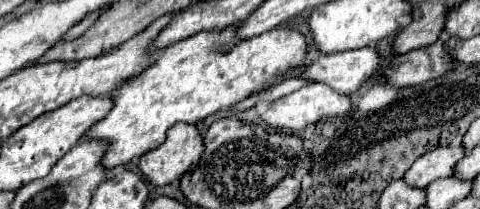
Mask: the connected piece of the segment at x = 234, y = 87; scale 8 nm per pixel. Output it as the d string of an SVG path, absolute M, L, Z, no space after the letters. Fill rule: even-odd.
M227 27L221 33L197 33L191 39L183 39L175 45L169 45L163 53L153 57L153 63L137 73L135 77L129 77L123 85L119 85L113 93L113 109L99 121L95 127L87 131L89 139L99 139L107 143L105 155L101 165L105 169L123 167L135 157L145 155L151 149L157 149L165 141L165 133L175 123L197 123L221 109L229 109L231 105L247 99L249 95L263 91L269 85L275 85L283 81L285 75L291 75L291 71L299 71L303 67L305 59L305 37L295 29L271 29L267 33L261 33L259 37L247 39L247 41L235 41L235 27ZM231 41L229 53L219 53L219 45L227 45Z

